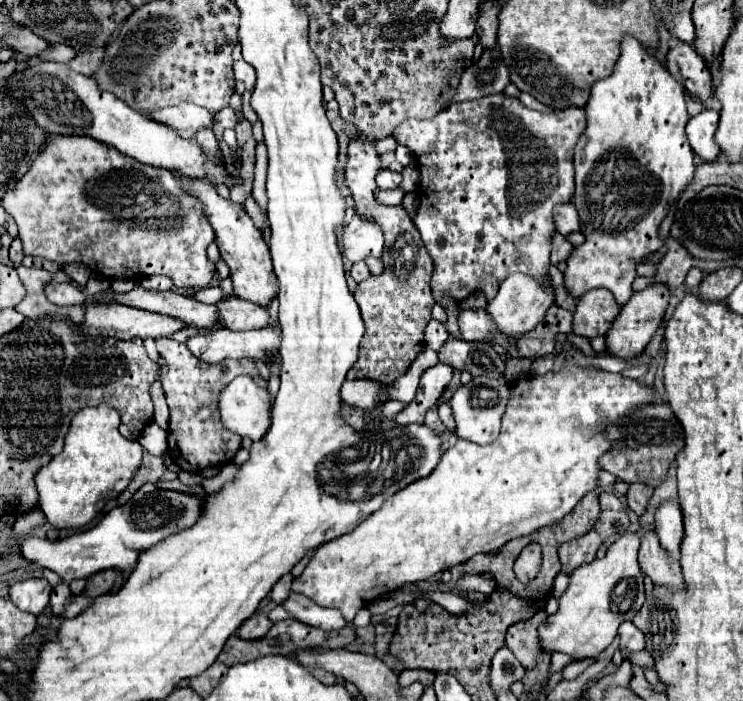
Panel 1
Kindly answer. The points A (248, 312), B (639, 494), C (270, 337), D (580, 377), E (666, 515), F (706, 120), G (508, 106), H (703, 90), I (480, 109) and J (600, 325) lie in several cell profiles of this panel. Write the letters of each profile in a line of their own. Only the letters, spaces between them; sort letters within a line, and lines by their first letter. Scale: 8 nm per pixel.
A
B
C
D
E
F
G I
H
J

